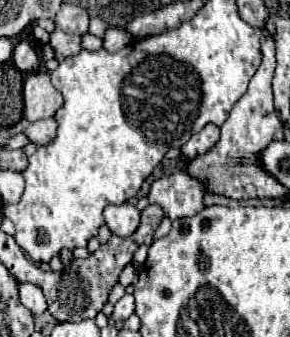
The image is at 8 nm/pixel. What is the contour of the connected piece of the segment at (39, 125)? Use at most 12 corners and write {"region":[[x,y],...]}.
{"region":[[53,117],[31,123],[25,133],[37,145],[49,143],[57,131]]}

